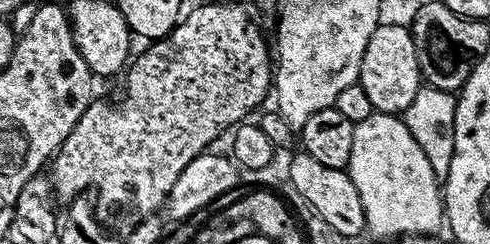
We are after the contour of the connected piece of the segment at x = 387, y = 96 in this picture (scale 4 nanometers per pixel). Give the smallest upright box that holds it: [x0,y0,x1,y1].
[358,25,422,114]

